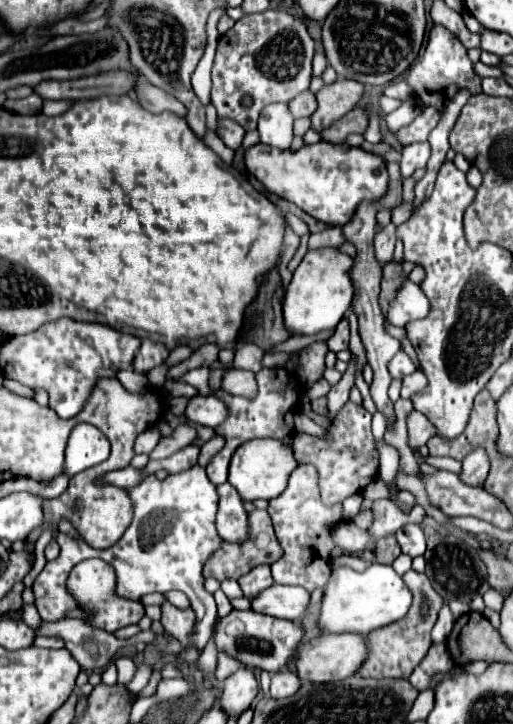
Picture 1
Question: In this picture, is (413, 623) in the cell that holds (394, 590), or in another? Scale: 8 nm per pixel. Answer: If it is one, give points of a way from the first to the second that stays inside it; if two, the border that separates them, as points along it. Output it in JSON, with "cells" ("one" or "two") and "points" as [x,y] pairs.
{"cells":"two","points":[[367,636],[369,631],[379,630],[388,624],[402,620],[410,611],[413,594],[410,587],[404,582],[403,576]]}

